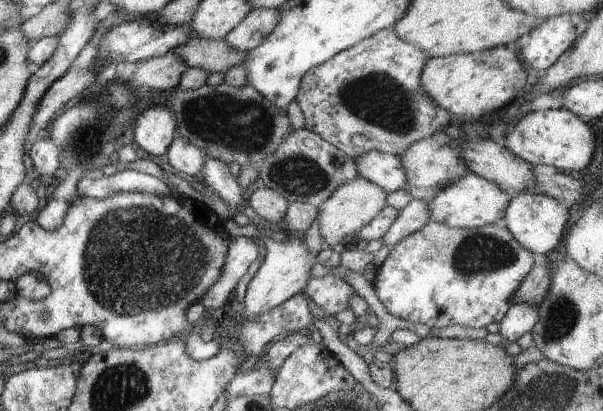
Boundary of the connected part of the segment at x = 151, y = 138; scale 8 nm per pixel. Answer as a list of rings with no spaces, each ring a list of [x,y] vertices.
[[[154,104],[138,116],[136,128],[127,136],[150,155],[164,155],[179,136],[173,111],[164,104]]]

